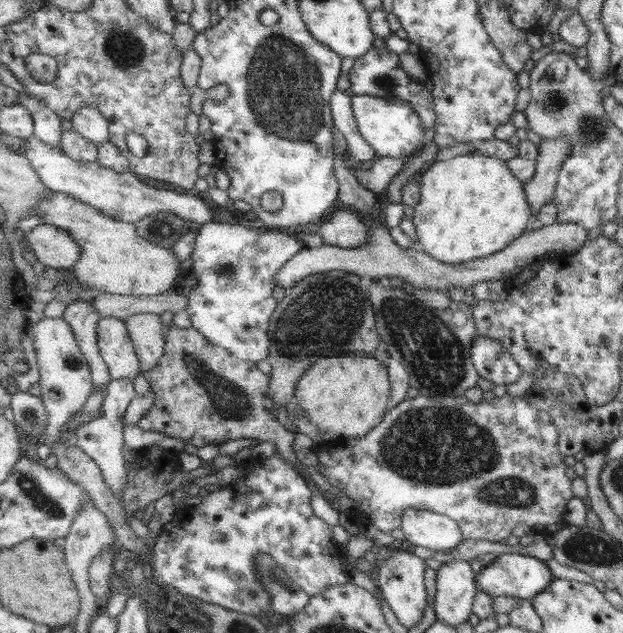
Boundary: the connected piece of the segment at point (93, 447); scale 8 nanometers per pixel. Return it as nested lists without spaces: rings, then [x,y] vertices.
[[[113,379],[107,386],[107,395],[101,405],[103,415],[99,419],[95,419],[94,422],[82,423],[82,425],[74,428],[70,433],[72,441],[84,450],[88,456],[92,456],[96,464],[102,468],[102,475],[105,481],[119,498],[123,496],[123,490],[127,483],[126,475],[128,475],[126,456],[129,446],[125,443],[125,423],[123,422],[123,417],[127,413],[132,400],[137,397],[132,379]]]

